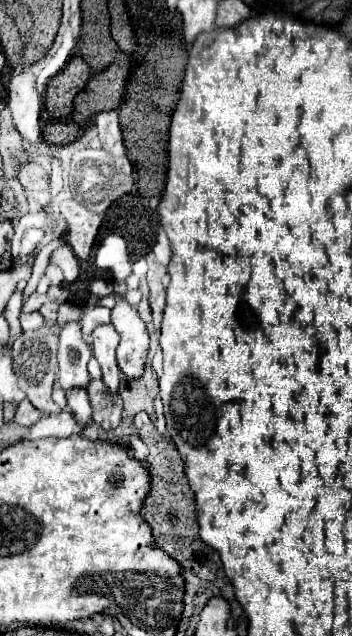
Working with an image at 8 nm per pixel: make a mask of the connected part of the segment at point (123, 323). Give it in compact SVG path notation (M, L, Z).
M116 282L114 294L116 306L112 308L112 326L122 338L118 346L118 366L128 378L140 378L144 374L144 364L150 350L146 324L142 322L138 310L124 300L124 282Z

